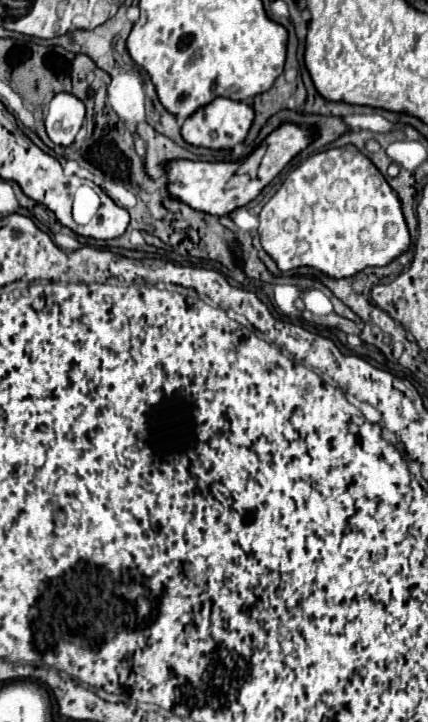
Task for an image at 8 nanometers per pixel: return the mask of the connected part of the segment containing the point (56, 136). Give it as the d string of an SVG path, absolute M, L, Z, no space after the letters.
M58 93L50 101L50 113L48 113L46 121L44 121L46 123L46 133L48 133L48 137L56 145L70 145L74 141L78 129L82 127L84 119L86 119L86 107L84 107L84 103L78 97L74 97L72 93Z

